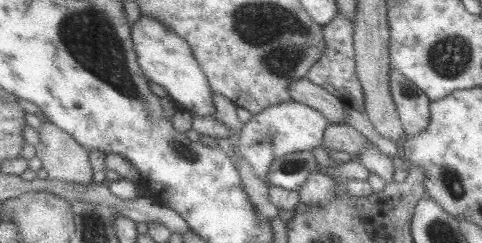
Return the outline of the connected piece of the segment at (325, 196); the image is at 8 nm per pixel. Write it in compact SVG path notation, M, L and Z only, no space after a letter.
M313 171L307 176L298 192L300 193L300 201L304 204L324 206L336 198L337 190L337 180L320 171Z

